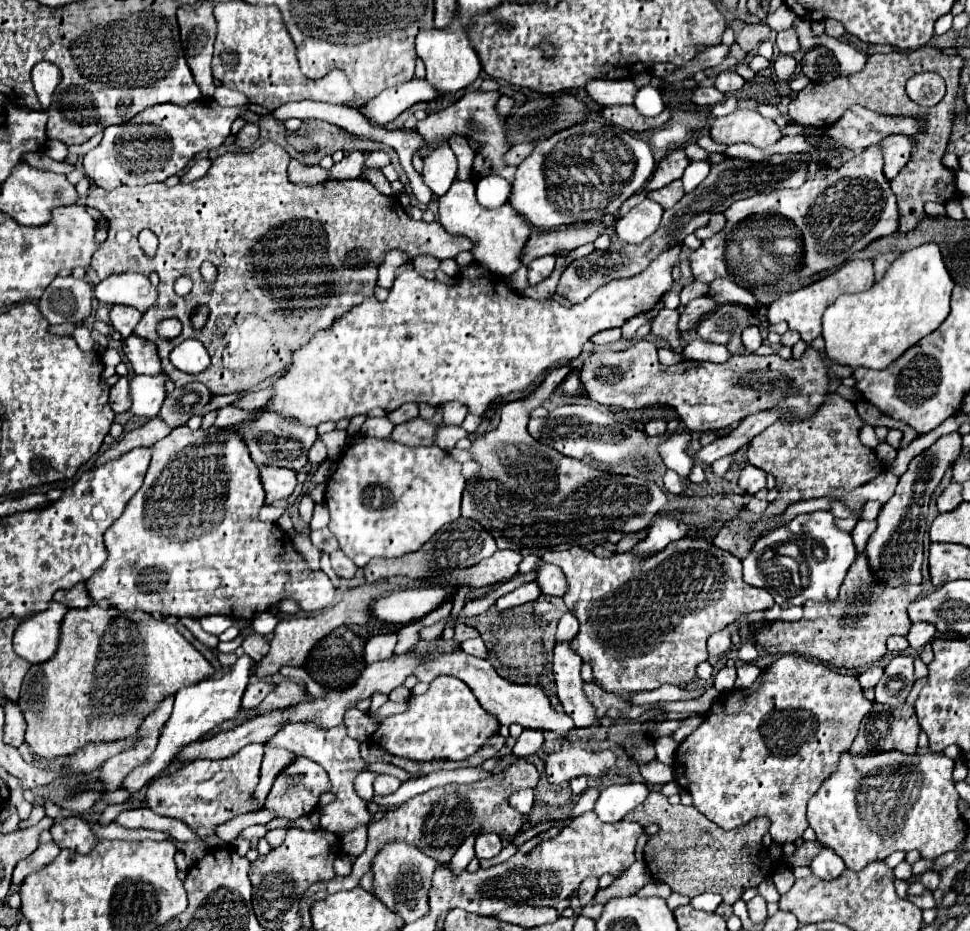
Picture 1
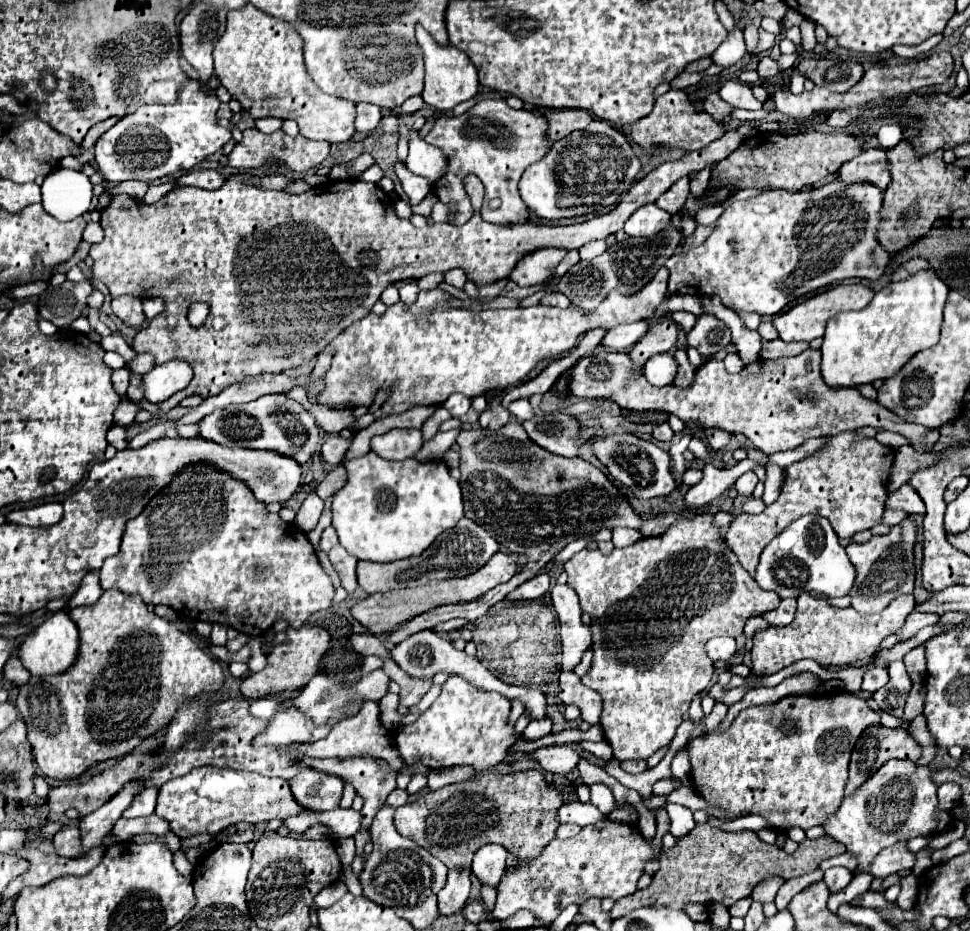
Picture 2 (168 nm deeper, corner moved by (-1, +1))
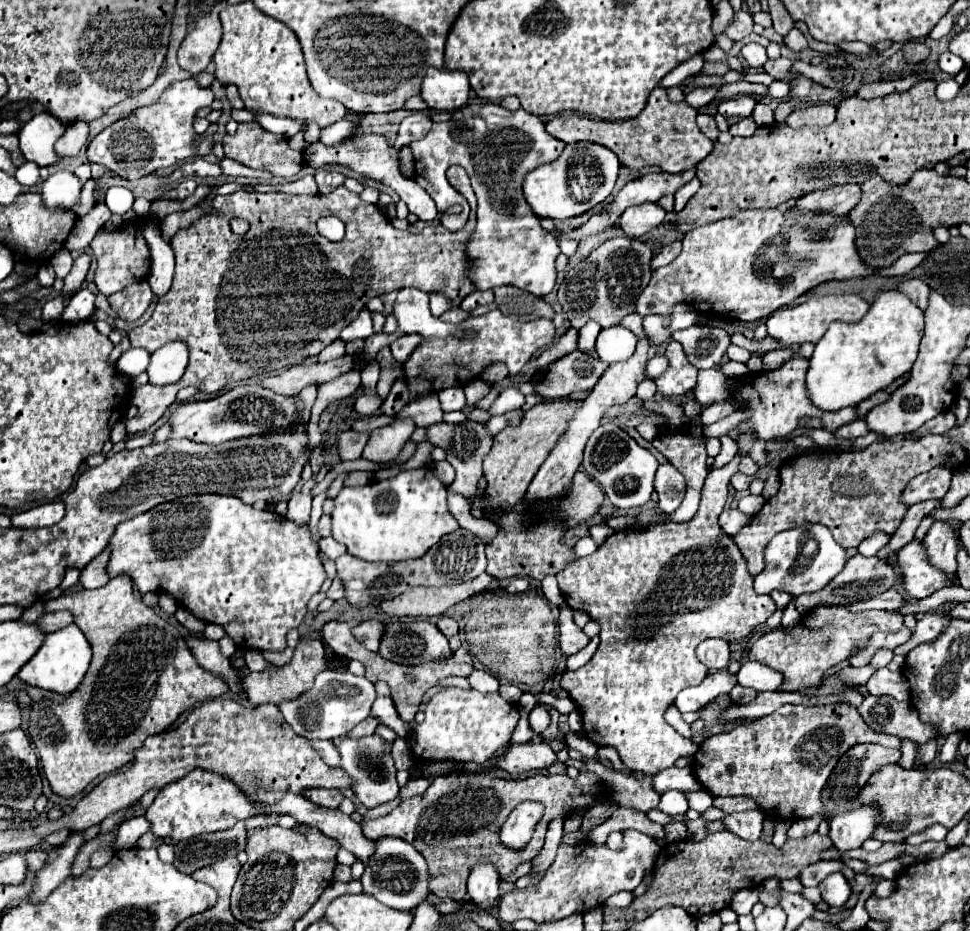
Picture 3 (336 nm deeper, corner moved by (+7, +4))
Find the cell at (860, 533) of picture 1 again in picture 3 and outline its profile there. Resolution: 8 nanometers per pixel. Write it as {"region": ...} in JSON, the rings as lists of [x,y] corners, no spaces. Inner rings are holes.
{"region":[[[934,467],[932,471],[926,471],[926,473],[920,473],[916,475],[906,491],[902,491],[902,503],[904,505],[914,505],[918,501],[926,501],[926,499],[942,499],[950,487],[950,477],[952,477],[952,471],[946,469],[946,467]]]}

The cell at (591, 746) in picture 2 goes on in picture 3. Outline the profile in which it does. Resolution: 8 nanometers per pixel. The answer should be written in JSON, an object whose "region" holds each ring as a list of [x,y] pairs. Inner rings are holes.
{"region":[[[446,687],[440,693],[436,693],[424,709],[424,721],[420,721],[410,737],[408,747],[414,753],[414,759],[418,763],[428,761],[488,761],[494,753],[504,749],[512,737],[512,731],[518,723],[518,709],[514,709],[508,701],[500,697],[500,693],[480,693],[476,689],[458,689],[458,687]]]}

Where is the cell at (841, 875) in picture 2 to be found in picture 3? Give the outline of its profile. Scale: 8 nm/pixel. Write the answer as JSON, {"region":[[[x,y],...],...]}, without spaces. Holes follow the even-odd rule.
{"region":[[[830,873],[818,885],[818,889],[822,893],[822,899],[832,907],[844,907],[844,903],[848,901],[848,897],[852,893],[852,889],[850,889],[850,885],[842,873]]]}

